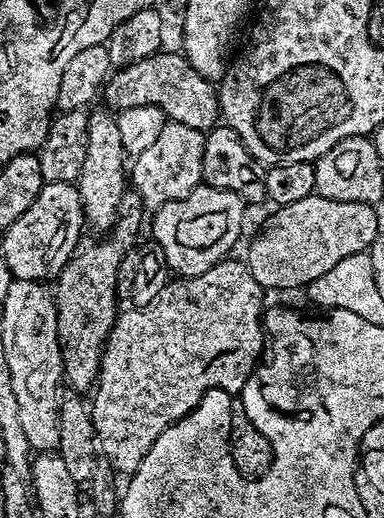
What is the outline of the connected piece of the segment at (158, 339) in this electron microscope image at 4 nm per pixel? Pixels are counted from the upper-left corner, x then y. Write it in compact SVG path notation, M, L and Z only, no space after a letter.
M230 256L200 276L171 281L152 305L123 309L119 313L106 342L98 385L92 394L99 447L119 475L129 476L138 470L160 432L176 424L185 414L191 414L208 391L226 390L231 396L237 395L237 390L238 393L245 391L246 382L263 357L262 297L263 288L245 261L238 259L237 262Z

